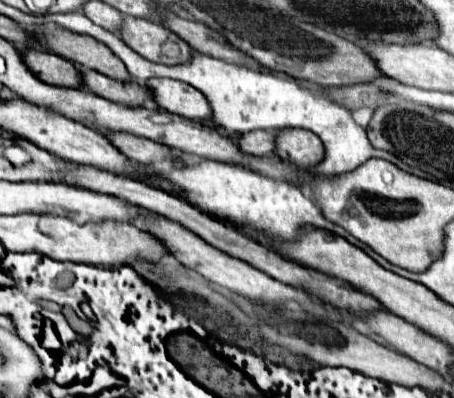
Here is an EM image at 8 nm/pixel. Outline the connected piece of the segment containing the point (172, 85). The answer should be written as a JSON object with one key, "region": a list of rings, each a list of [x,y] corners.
{"region":[[[149,79],[145,85],[151,87],[155,103],[167,109],[169,113],[175,113],[193,121],[211,119],[209,101],[199,89],[193,89],[191,85],[185,85],[173,79]]]}

